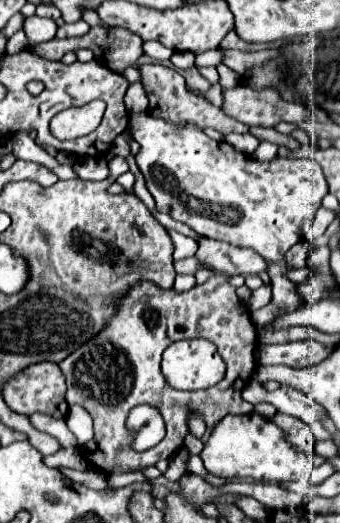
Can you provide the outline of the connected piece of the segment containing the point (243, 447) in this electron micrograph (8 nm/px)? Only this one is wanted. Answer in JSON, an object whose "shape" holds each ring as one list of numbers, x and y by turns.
{"shape":[[243,414,243,416,225,416,211,432,209,440,199,454,205,468,221,478,253,478,267,482,299,480,309,476,317,466,317,454,297,452,285,438,283,432,261,414]]}

